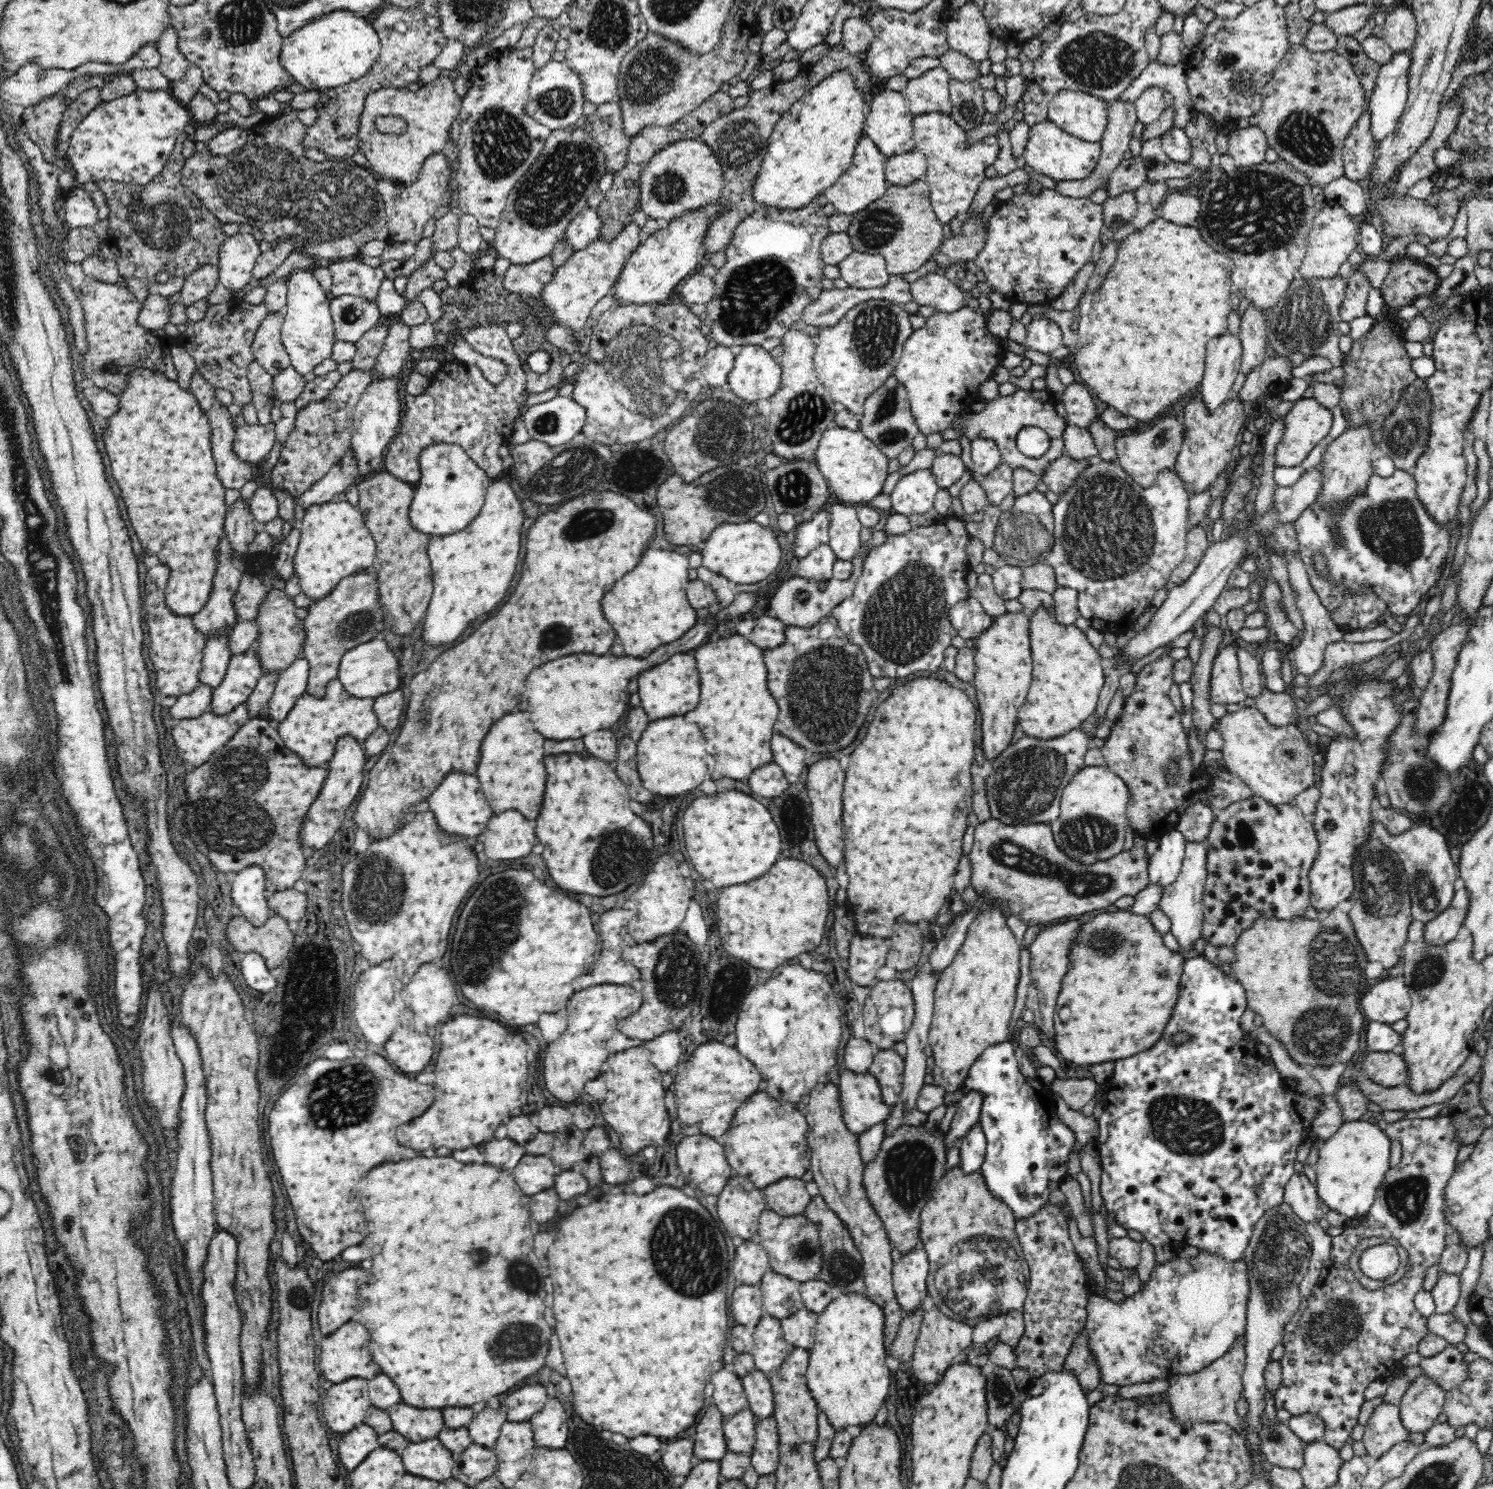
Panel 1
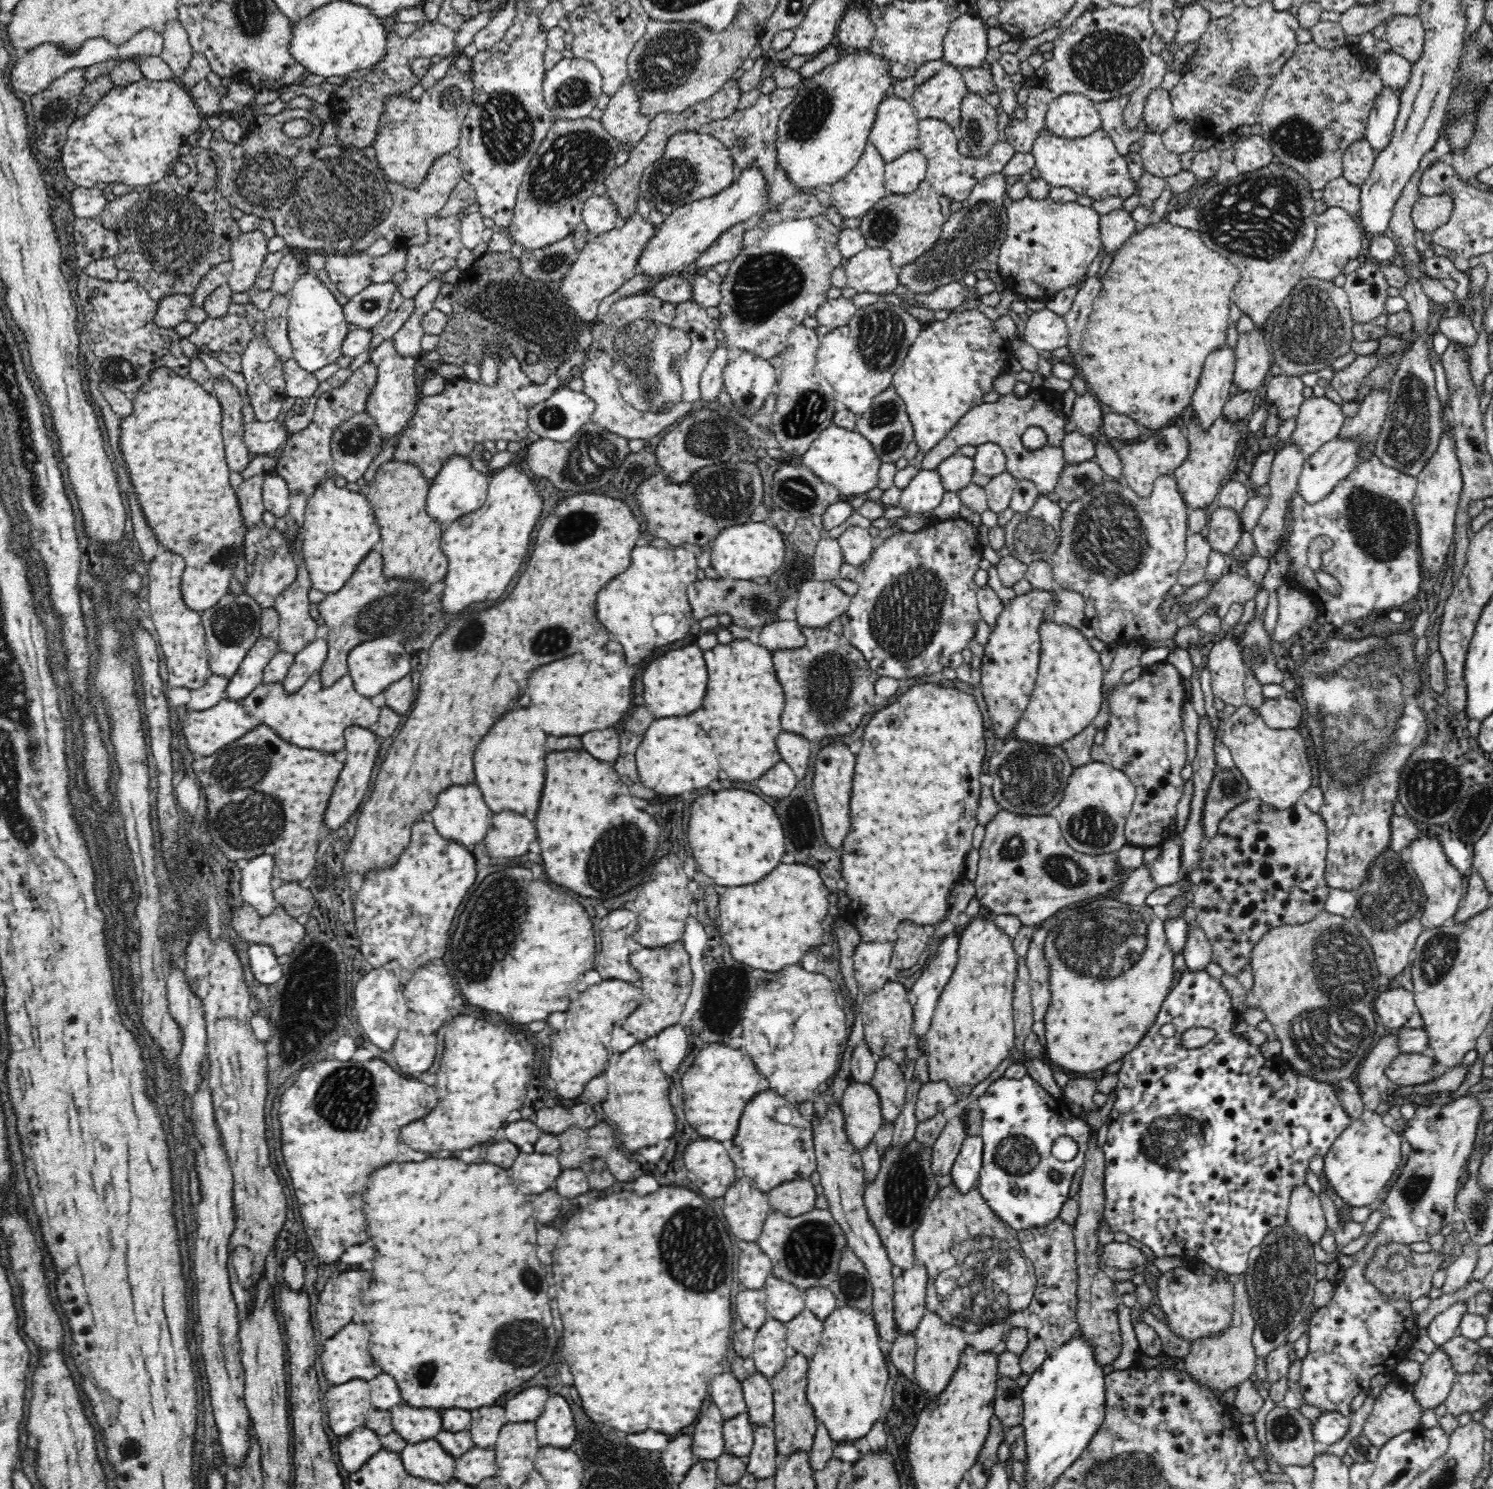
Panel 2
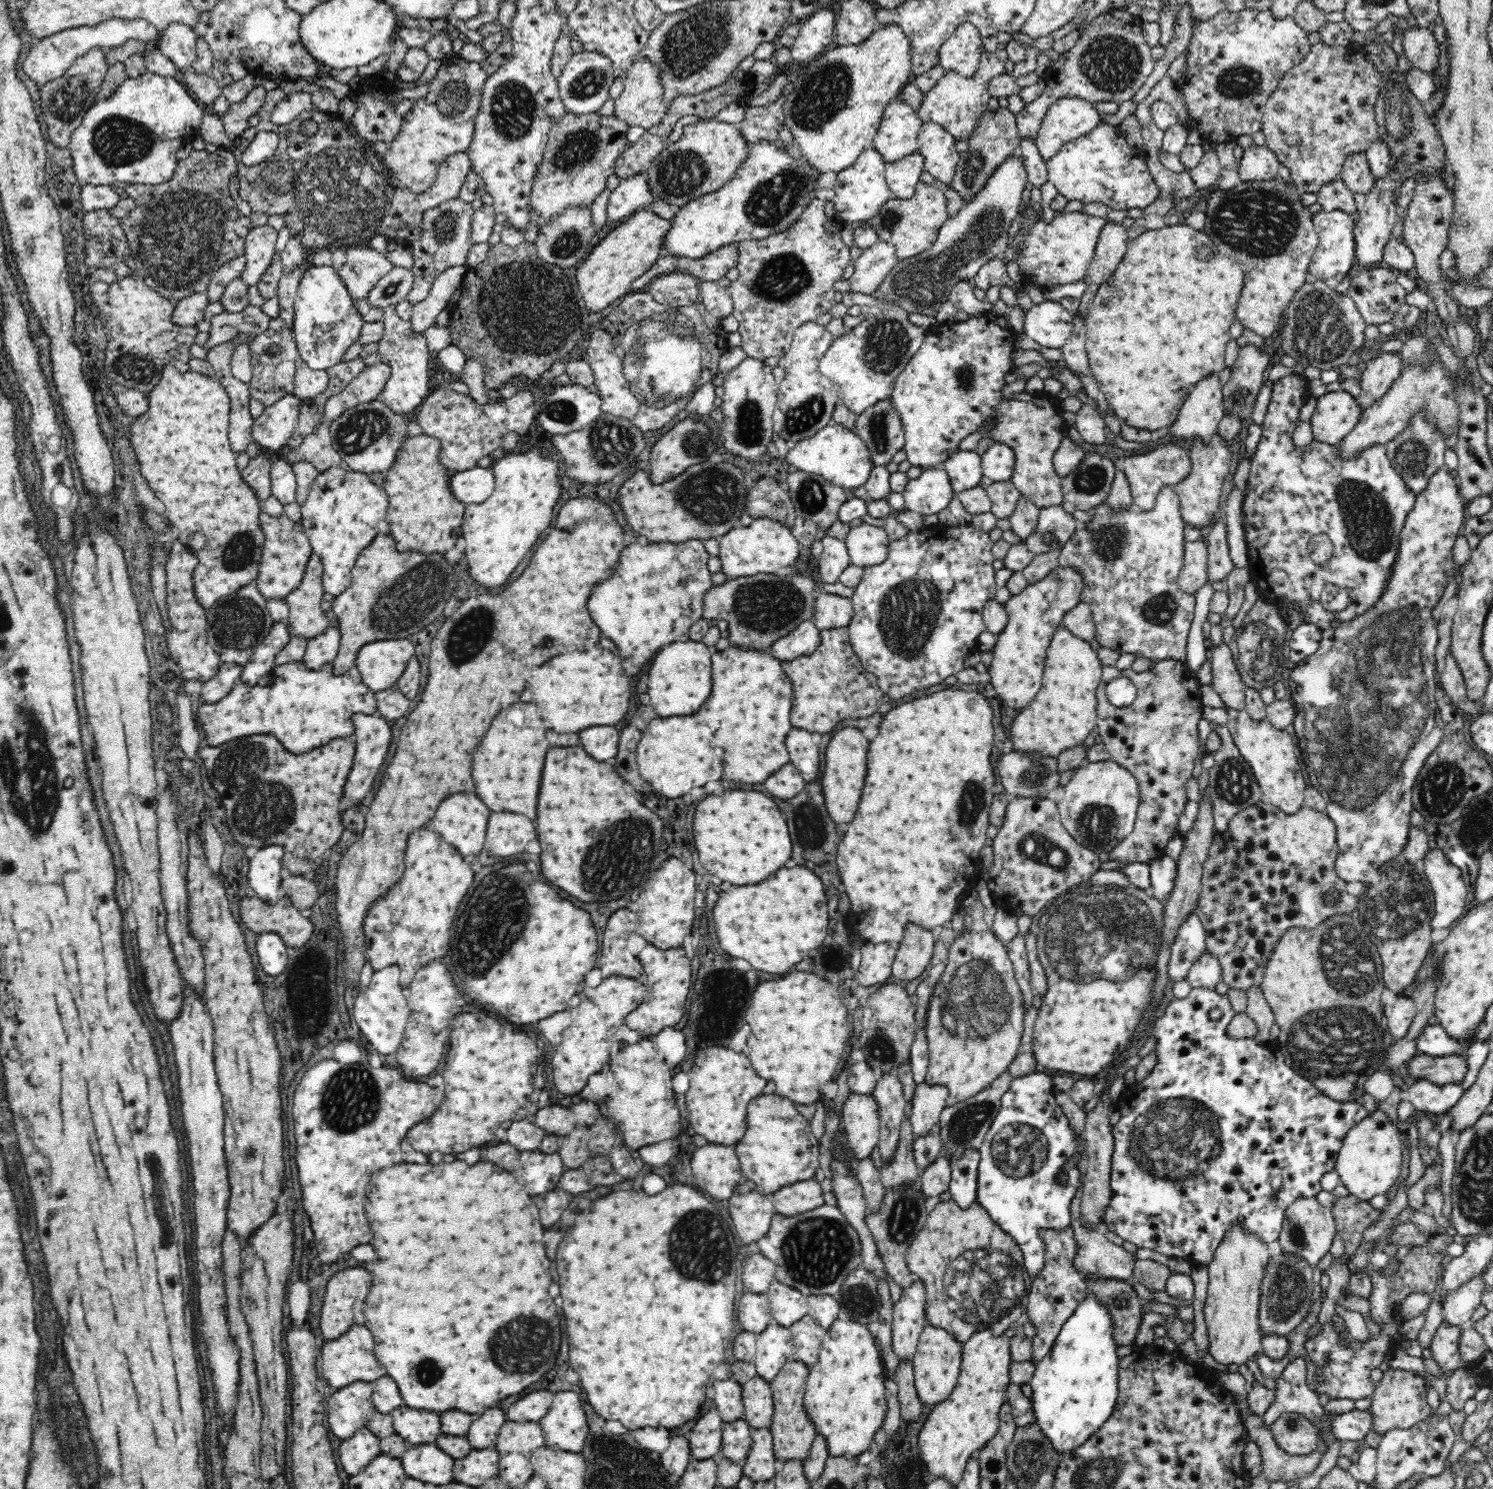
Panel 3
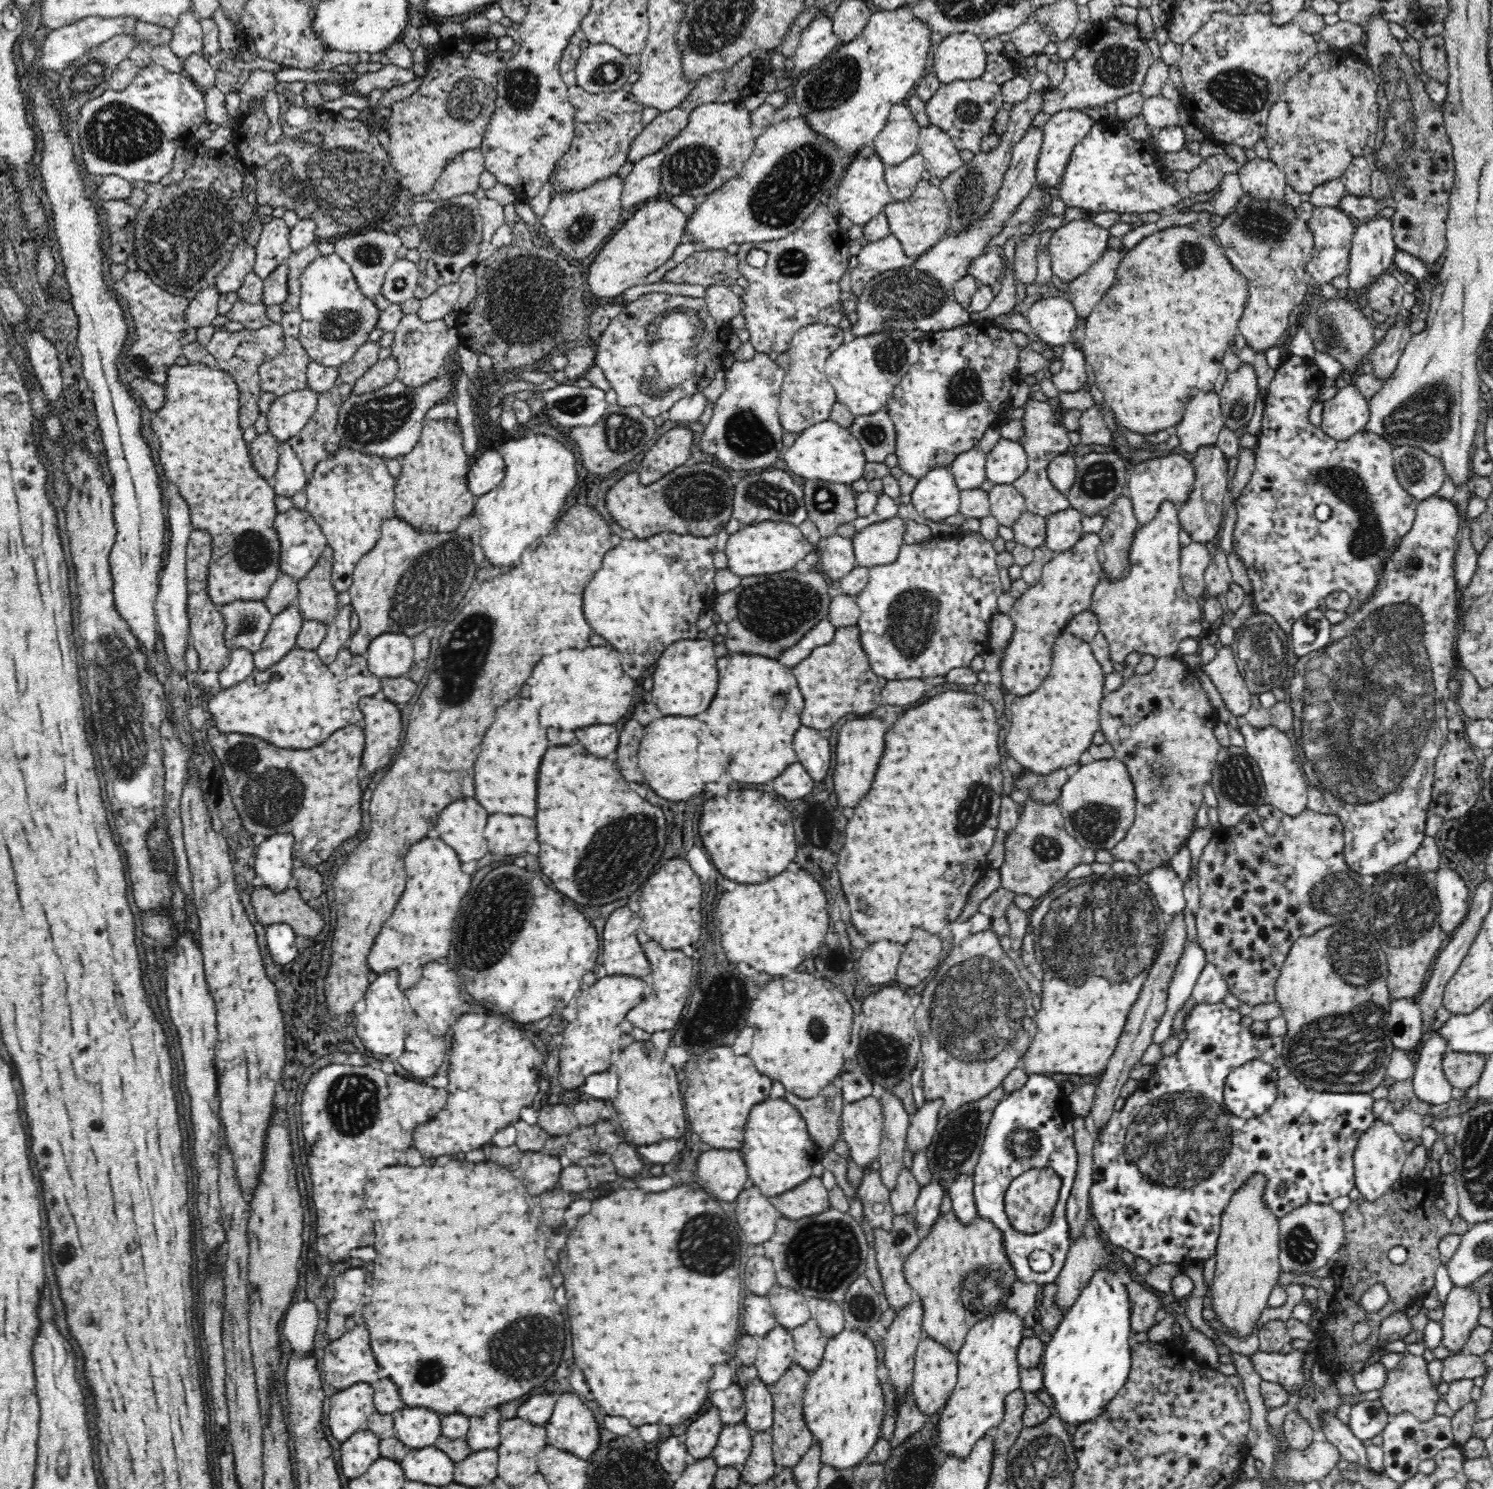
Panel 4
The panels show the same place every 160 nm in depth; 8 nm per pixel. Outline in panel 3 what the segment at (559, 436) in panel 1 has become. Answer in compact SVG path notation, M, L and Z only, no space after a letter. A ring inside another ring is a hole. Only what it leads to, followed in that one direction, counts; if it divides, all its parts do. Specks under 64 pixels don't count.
M580 385L551 388L549 393L535 419L551 435L580 430L601 415L602 398Z

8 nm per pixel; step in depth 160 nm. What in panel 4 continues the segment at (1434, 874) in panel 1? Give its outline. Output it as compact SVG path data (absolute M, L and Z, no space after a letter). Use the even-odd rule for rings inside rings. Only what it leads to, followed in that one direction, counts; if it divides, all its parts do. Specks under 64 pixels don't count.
M1438 868L1435 871L1435 892L1439 901L1438 922L1440 928L1449 935L1462 924L1470 906L1468 888L1464 880L1452 868Z

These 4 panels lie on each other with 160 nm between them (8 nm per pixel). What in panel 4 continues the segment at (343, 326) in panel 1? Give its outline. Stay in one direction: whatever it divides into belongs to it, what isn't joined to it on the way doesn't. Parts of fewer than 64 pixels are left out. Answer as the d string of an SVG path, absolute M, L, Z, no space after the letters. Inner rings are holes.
M396 259L388 268L381 294L391 304L400 304L411 299L418 286L420 271L410 259Z

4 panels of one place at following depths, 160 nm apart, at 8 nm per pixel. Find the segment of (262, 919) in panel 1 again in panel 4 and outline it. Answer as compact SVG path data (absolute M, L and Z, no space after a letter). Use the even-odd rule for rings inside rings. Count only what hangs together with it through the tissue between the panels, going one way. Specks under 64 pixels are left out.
M273 834L255 850L254 869L256 876L264 881L264 887L281 893L295 886L292 873L292 834Z

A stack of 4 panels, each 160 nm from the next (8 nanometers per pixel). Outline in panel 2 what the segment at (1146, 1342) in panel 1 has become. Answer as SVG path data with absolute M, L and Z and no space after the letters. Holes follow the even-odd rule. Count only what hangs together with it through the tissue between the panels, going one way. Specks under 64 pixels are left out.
M1190 1265L1162 1272L1157 1281L1158 1305L1166 1315L1168 1329L1190 1345L1224 1334L1234 1318L1234 1287L1225 1276L1209 1276Z

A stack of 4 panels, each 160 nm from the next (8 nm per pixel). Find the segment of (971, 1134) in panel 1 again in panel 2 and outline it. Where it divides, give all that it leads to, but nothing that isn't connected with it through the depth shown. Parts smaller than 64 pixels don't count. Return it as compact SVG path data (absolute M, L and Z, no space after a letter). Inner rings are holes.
M969 1135L964 1139L956 1157L951 1175L954 1186L962 1194L970 1192L979 1181L983 1163L983 1140L981 1135Z

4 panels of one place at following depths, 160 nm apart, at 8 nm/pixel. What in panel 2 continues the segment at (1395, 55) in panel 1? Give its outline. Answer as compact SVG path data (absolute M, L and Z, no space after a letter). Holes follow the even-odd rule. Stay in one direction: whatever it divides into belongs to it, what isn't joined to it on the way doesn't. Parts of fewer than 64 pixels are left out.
M1384 85L1370 110L1365 128L1365 138L1376 154L1384 150L1392 139L1395 122L1401 105L1401 91Z

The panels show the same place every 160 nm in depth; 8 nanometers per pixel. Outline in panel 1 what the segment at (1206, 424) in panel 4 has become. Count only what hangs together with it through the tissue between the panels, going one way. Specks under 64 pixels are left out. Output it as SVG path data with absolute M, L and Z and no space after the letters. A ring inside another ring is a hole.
M1230 332L1208 342L1205 372L1199 393L1208 410L1215 410L1229 401L1230 390L1241 372L1242 354L1239 336Z

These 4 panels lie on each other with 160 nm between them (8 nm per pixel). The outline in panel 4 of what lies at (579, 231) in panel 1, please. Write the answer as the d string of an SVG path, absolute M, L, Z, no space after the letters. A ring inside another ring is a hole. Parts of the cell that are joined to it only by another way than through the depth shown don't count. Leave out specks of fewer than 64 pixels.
M665 151L641 158L633 164L632 171L625 180L620 194L622 210L628 210L640 202L648 202L660 197L660 166L664 160Z

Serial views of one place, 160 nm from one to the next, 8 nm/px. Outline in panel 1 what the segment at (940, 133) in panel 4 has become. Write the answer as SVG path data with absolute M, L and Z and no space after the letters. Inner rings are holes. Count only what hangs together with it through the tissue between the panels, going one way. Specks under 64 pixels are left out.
M943 112L914 116L914 150L920 151L927 158L928 168L923 180L929 184L932 210L942 224L948 224L952 218L962 217L968 210L978 184L987 177L986 168L992 166L998 156L997 136L970 144L967 131L951 115Z

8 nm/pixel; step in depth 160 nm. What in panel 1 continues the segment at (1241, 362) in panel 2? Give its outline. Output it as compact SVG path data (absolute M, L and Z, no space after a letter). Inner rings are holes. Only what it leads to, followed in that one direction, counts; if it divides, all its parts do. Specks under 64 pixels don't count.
M1253 303L1241 316L1239 338L1243 349L1241 371L1248 375L1266 358L1266 319Z

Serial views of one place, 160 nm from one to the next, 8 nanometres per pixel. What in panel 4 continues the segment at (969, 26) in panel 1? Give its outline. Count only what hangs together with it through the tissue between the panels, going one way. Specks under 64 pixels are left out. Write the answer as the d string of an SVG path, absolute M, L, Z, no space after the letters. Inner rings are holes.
M966 31L946 37L933 53L933 68L938 80L948 84L954 80L980 78L984 74L987 53L977 34Z

